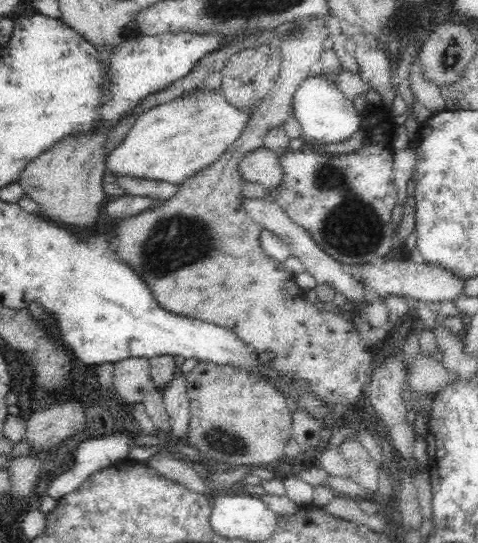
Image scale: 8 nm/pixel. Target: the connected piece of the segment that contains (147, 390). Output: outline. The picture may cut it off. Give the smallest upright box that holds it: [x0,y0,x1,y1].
[114,358,156,403]

